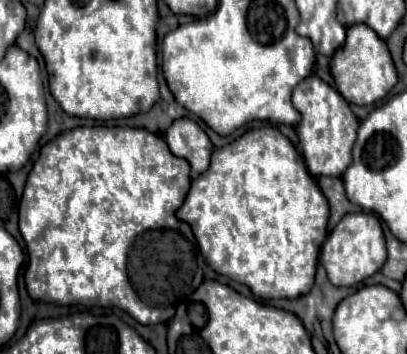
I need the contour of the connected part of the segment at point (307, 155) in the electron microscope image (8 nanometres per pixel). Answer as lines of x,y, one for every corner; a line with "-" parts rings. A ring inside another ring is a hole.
316,75
304,79
292,93
292,103
300,111
302,121
298,125
300,147
304,163
312,177
340,177
352,163
352,145
358,133
358,119
352,113
350,105
338,95
334,87
322,81

